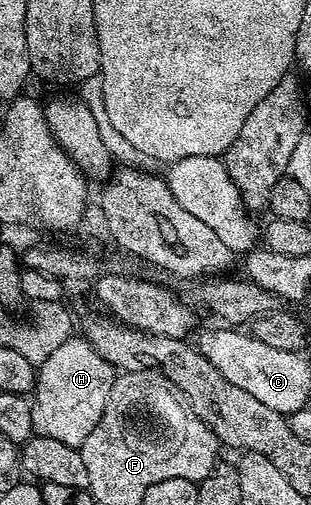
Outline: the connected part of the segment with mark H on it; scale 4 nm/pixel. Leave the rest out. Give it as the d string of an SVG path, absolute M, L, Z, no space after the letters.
M67 337L50 356L37 367L37 386L31 392L31 425L34 435L51 437L80 449L91 429L99 425L107 397L113 388L115 368L83 337Z

